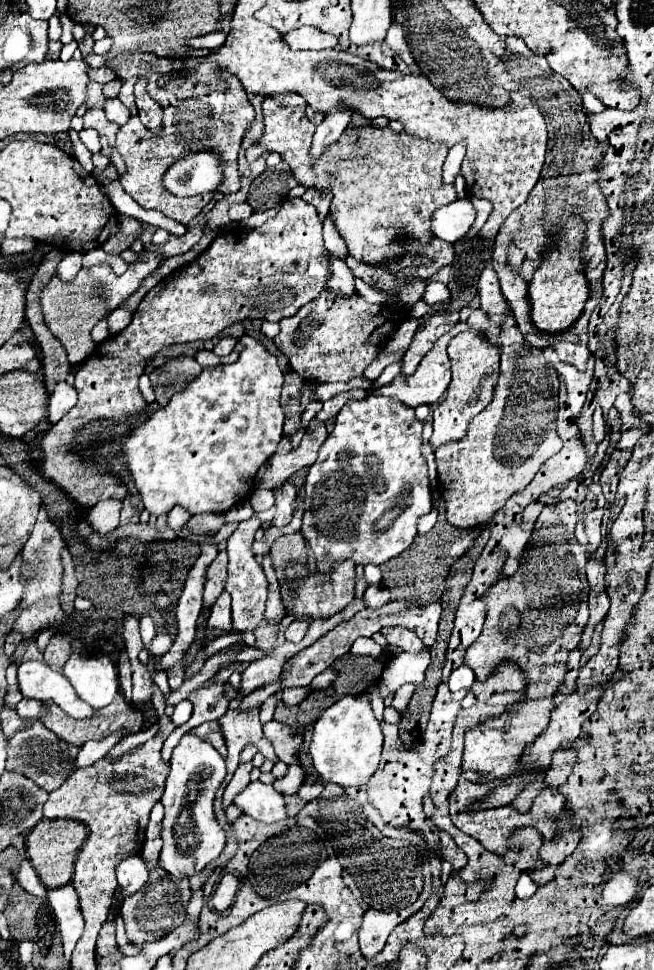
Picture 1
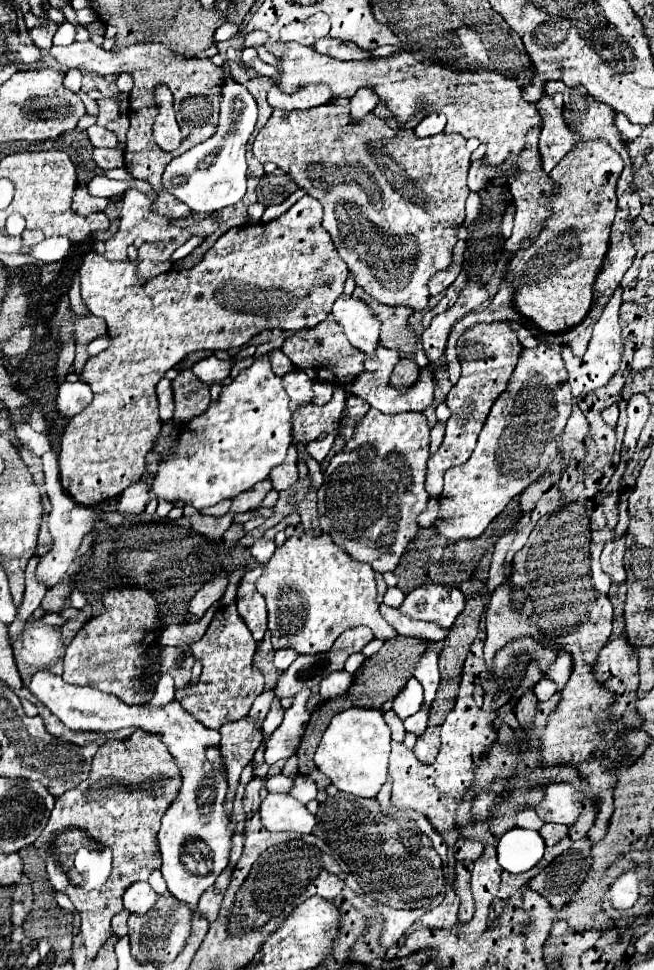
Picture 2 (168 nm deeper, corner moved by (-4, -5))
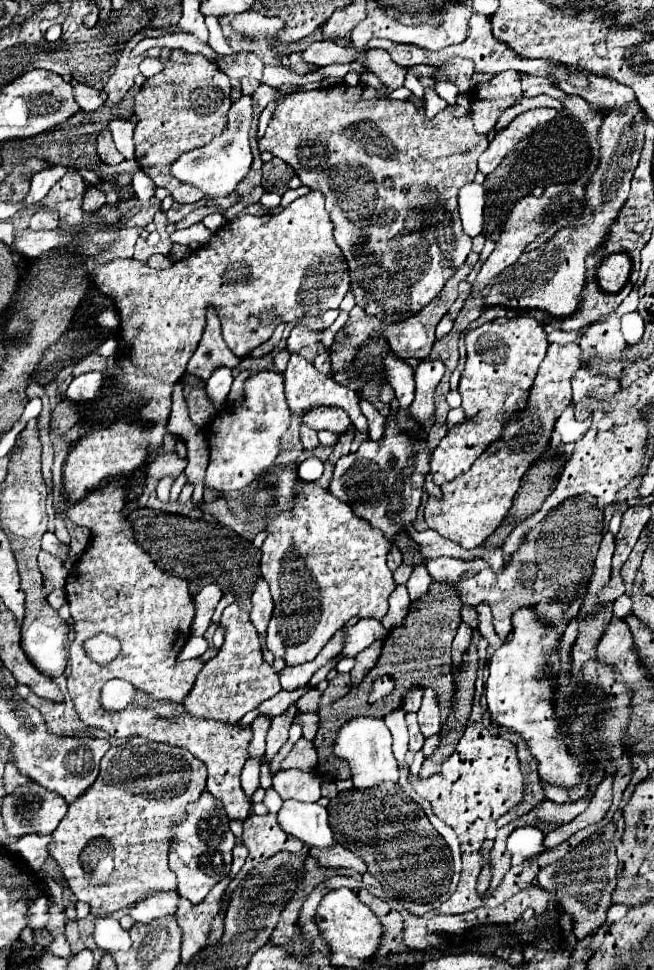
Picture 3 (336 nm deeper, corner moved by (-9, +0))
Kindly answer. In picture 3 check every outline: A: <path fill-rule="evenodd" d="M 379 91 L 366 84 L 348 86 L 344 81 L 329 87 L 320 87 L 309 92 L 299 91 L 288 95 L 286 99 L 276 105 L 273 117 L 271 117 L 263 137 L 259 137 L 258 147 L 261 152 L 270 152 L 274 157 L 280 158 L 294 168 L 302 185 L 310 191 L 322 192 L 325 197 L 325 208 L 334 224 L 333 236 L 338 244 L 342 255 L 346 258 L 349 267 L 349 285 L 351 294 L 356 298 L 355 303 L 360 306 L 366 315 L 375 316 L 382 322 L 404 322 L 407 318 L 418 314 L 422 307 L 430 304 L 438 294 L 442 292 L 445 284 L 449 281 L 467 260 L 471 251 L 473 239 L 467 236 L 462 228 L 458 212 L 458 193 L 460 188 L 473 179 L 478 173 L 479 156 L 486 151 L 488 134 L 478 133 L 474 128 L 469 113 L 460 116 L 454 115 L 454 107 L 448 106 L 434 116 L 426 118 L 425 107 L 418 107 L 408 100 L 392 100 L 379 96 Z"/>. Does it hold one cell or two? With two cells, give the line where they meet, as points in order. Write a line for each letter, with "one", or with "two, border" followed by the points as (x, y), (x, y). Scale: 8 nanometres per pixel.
A: one

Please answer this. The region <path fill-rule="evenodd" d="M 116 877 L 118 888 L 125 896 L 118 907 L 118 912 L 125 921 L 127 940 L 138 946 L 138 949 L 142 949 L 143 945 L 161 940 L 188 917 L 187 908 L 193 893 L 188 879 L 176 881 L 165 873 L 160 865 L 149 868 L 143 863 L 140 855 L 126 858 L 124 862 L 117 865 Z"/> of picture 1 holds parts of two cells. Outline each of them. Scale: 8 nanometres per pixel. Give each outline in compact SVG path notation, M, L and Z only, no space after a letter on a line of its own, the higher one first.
M140 855L126 858L117 865L116 877L118 888L125 897L133 897L140 892L148 881L149 867L143 863Z
M160 865L149 868L148 881L145 886L140 892L133 894L133 897L125 897L118 907L118 912L125 921L129 943L142 949L143 945L150 945L173 932L188 917L187 908L192 893L188 879L176 881L168 873L165 873Z

